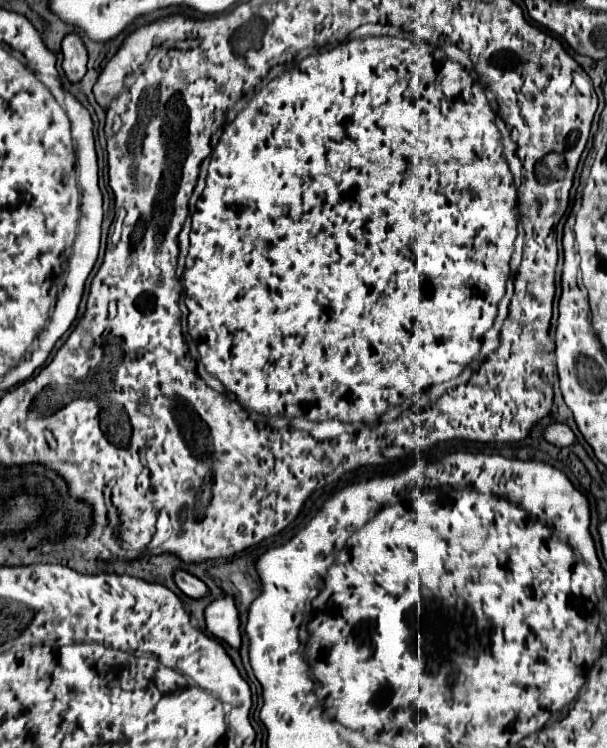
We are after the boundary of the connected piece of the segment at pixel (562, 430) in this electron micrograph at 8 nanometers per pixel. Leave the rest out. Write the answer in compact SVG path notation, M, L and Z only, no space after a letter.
M552 422L550 426L546 426L544 430L544 438L554 444L554 446L572 446L574 442L574 432L560 422Z

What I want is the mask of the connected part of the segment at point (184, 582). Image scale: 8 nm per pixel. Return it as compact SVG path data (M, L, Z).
M174 570L174 582L190 598L202 598L208 594L206 584L202 580L198 580L196 576L184 572L184 570Z

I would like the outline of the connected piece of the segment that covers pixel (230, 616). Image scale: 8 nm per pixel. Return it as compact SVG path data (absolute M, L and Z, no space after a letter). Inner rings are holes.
M224 594L222 598L212 600L204 608L204 618L206 618L206 630L212 636L226 640L234 648L240 648L240 620L232 596Z

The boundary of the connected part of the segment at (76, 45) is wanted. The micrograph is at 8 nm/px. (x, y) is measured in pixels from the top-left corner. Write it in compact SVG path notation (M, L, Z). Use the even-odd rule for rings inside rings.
M68 34L64 40L62 40L62 54L64 54L64 60L62 60L62 70L68 78L68 82L80 82L86 74L86 60L88 60L88 54L86 54L86 48L80 40L78 34Z

